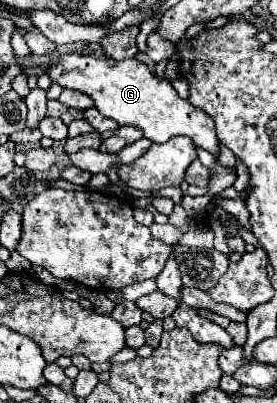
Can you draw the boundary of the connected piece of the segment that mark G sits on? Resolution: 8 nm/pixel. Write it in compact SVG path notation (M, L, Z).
M66 53L56 63L50 63L46 67L46 73L52 83L58 83L64 89L86 93L102 115L114 119L118 125L130 125L140 129L144 137L152 143L166 143L174 135L186 135L196 147L202 147L212 155L220 153L214 121L210 121L210 117L196 109L190 101L180 99L168 81L160 81L148 69L148 65L136 57L116 61L96 59L92 55Z

